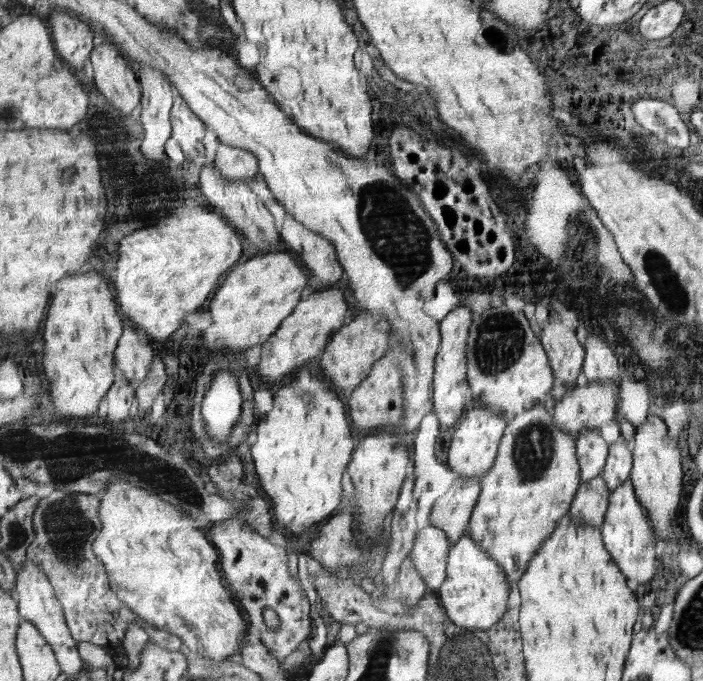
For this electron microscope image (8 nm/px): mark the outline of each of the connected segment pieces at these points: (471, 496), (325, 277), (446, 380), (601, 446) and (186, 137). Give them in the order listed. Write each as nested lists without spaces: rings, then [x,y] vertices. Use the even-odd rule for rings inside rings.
[[[457,476],[448,491],[435,501],[429,524],[440,526],[454,544],[470,526],[481,491],[482,478]]]
[[[287,214],[282,226],[282,240],[307,268],[312,285],[317,289],[335,286],[345,269],[339,260],[336,246],[330,238],[308,229],[295,216]]]
[[[463,306],[450,312],[440,322],[442,345],[437,355],[434,376],[434,410],[440,418],[439,426],[442,431],[448,430],[455,422],[460,422],[472,401],[472,388],[468,379],[467,345],[470,328],[474,321],[473,314],[471,308]]]
[[[599,430],[580,432],[576,442],[582,465],[582,482],[589,482],[604,471],[610,455],[610,444]]]
[[[177,94],[175,97],[171,122],[173,124],[172,138],[180,145],[184,158],[191,162],[197,156],[205,156],[203,139],[205,132],[208,131],[205,122],[201,122],[197,118],[197,114],[193,113],[187,100],[181,94]]]

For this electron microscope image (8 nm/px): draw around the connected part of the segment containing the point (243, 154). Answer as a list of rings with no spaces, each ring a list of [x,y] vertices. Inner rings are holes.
[[[221,144],[217,148],[213,166],[232,181],[246,181],[260,172],[259,158],[249,150]]]

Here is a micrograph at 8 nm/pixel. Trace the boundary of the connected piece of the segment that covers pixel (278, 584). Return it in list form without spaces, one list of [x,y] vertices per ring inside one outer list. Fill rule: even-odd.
[[[241,517],[219,522],[209,528],[212,541],[223,556],[220,560],[223,560],[221,568],[225,580],[245,612],[249,625],[259,629],[262,634],[261,642],[270,649],[272,656],[280,662],[285,661],[303,642],[311,639],[310,584],[291,576],[289,556],[285,548],[255,532]],[[269,609],[279,614],[281,627],[278,629],[271,629],[265,623],[264,614]]]

